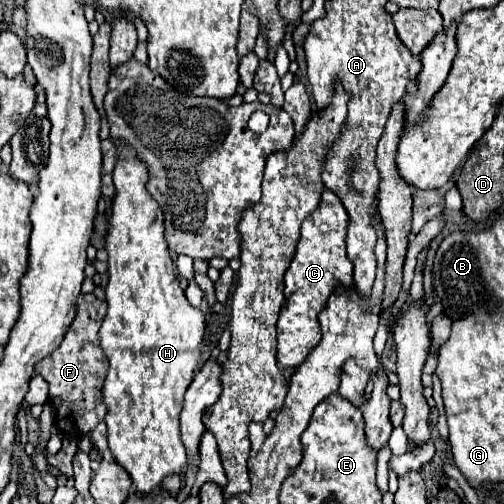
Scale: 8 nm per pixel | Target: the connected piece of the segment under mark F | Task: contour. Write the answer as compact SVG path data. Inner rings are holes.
M81 294L77 300L77 314L71 322L59 350L51 352L43 362L35 366L35 372L49 382L49 398L55 406L55 422L61 432L75 436L87 436L99 420L105 418L103 404L103 380L107 374L107 356L99 348L99 328L107 312L107 302L93 294Z

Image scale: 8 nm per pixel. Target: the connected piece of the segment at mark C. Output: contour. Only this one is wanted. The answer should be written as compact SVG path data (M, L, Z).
M331 190L323 192L321 206L301 226L301 238L285 272L285 304L277 322L277 362L283 368L297 368L307 354L319 344L319 312L327 306L331 294L339 288L349 290L353 286L353 262L345 254L345 234L349 216L339 196Z

